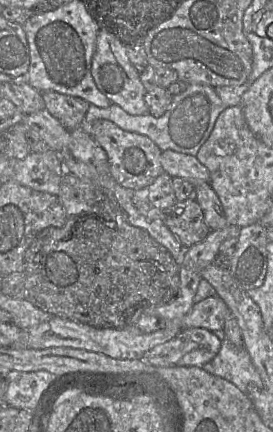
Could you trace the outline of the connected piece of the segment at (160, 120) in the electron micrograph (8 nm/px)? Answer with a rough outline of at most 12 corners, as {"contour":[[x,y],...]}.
{"contour":[[189,84],[160,117],[90,104],[81,128],[107,119],[161,151],[196,156],[227,107]]}

